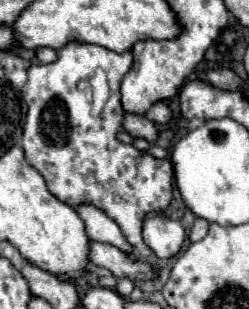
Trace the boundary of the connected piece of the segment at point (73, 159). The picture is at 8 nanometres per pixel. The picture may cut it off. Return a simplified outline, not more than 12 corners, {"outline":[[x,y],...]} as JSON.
{"outline":[[69,41],[31,65],[27,161],[75,207],[105,211],[149,257],[141,223],[173,167],[123,131],[133,53]]}

